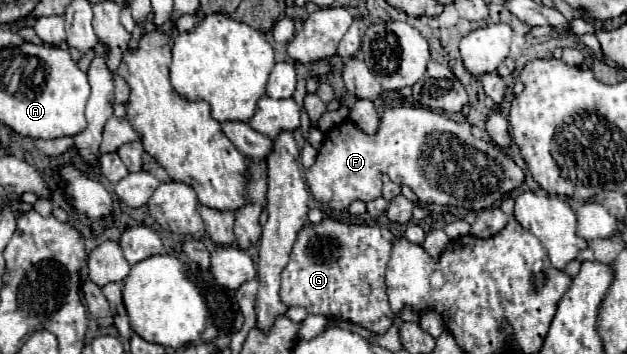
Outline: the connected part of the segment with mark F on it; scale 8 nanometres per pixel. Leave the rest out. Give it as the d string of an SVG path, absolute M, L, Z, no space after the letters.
M391 106L387 108L381 118L379 118L379 128L375 134L365 134L357 124L351 120L341 122L333 126L323 140L323 146L319 148L317 160L311 168L307 168L305 178L307 186L313 194L313 198L329 206L331 210L345 212L351 202L361 200L361 202L371 202L375 198L381 198L381 178L379 174L385 172L389 174L389 180L399 184L399 186L409 186L421 202L435 202L435 204L451 204L457 208L465 210L485 210L489 206L499 204L505 198L505 188L507 194L515 188L519 188L525 180L523 170L497 146L477 140L471 134L471 124L465 122L455 122L447 118L441 112L433 112L423 106Z

